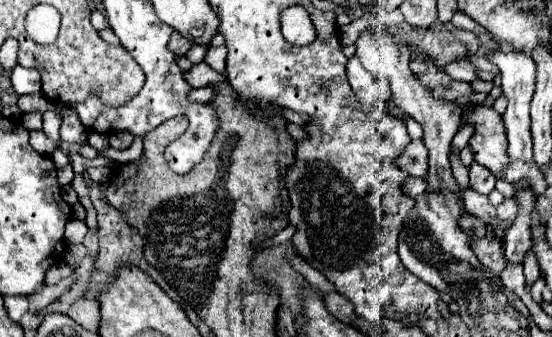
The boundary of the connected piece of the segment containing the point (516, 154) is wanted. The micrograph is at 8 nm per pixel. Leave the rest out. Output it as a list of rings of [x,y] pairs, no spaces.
[[[500,49],[496,53],[486,53],[486,57],[498,65],[502,75],[502,93],[508,99],[508,109],[502,115],[506,137],[508,137],[508,157],[510,161],[534,161],[532,153],[532,133],[530,133],[530,103],[534,95],[534,83],[536,83],[536,63],[530,55],[514,51],[514,49]]]

